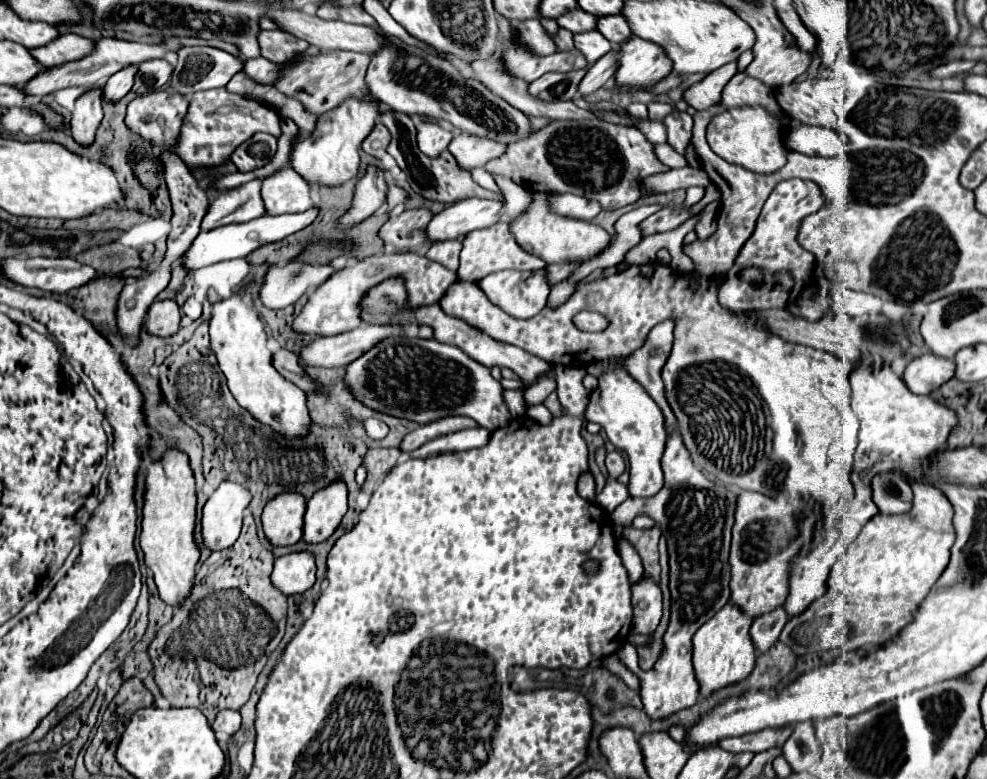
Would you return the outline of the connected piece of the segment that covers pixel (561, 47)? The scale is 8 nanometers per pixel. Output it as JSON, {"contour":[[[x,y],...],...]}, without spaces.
{"contour":[[[564,28],[558,30],[558,34],[554,36],[554,42],[558,44],[558,52],[564,52],[564,50],[570,50],[574,48],[574,40],[572,40],[572,34]]]}

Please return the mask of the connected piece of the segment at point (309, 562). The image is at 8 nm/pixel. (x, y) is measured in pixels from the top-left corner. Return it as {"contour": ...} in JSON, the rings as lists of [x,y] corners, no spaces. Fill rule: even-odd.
{"contour":[[[310,550],[290,552],[274,564],[272,584],[286,596],[302,594],[316,582],[316,556]]]}

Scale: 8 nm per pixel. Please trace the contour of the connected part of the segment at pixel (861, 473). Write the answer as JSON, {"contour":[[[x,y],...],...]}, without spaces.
{"contour":[[[866,360],[852,370],[852,412],[860,414],[860,442],[854,452],[852,470],[858,502],[872,500],[870,480],[878,472],[904,470],[920,478],[922,462],[940,448],[940,442],[946,442],[950,430],[956,426],[956,414],[950,408],[944,408],[930,396],[912,394],[890,366],[870,366]]]}

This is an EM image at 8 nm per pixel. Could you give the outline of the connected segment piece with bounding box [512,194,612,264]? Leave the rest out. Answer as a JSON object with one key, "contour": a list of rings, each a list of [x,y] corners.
{"contour":[[[534,194],[532,206],[512,226],[512,234],[514,234],[516,242],[528,254],[542,258],[546,264],[572,264],[572,262],[582,264],[582,262],[596,258],[612,244],[612,236],[604,228],[600,228],[592,222],[558,216],[558,214],[550,212],[546,204],[548,204],[546,194]]]}

